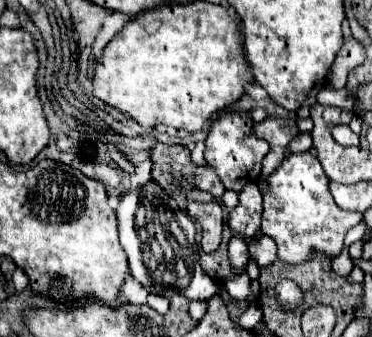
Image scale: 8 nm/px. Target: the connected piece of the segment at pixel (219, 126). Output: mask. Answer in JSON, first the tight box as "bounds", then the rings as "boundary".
{"bounds":[205,113,269,193],"boundary":[[[223,113],[213,121],[209,135],[205,139],[205,161],[215,169],[225,189],[241,193],[245,183],[259,181],[261,161],[269,153],[269,143],[253,135],[253,121],[249,113]]]}

